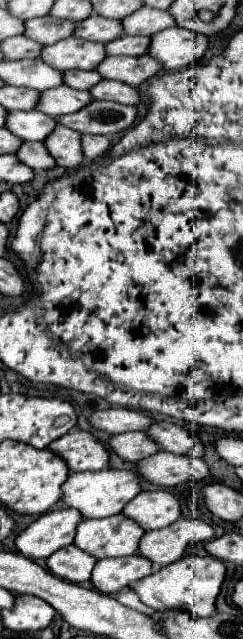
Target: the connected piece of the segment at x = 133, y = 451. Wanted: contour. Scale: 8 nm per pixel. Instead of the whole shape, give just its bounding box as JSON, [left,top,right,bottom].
[110,432,160,462]

